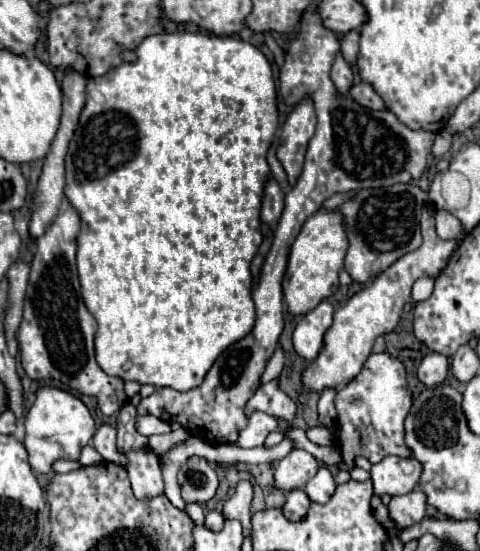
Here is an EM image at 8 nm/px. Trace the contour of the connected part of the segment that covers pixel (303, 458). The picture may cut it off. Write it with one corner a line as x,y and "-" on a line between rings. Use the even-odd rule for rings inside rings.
293,449
275,465
275,487
283,491
303,489
317,469
319,461
311,453
303,449

